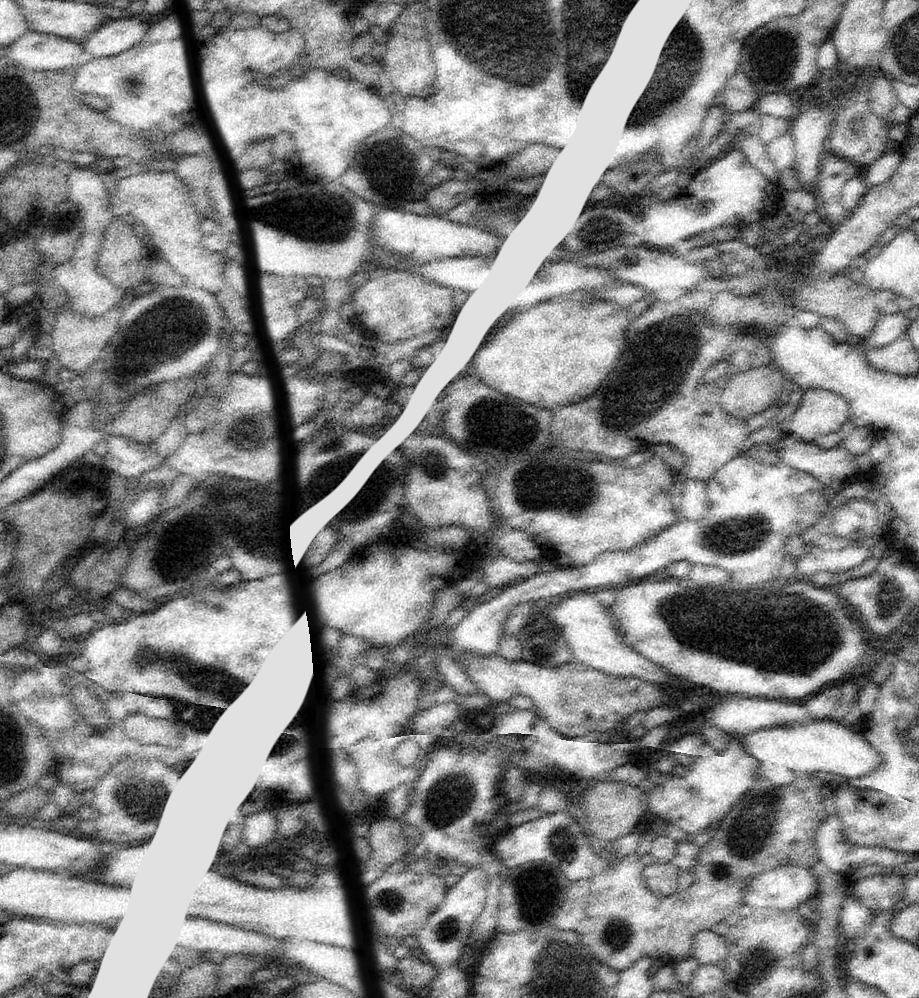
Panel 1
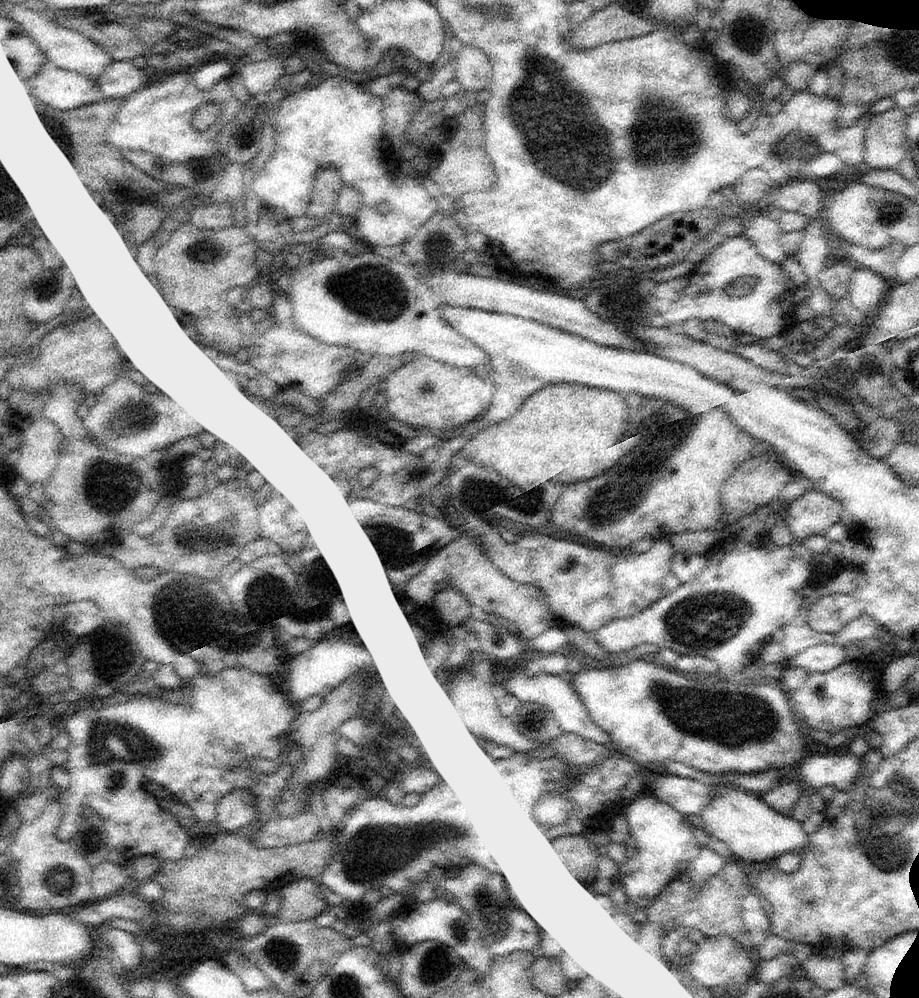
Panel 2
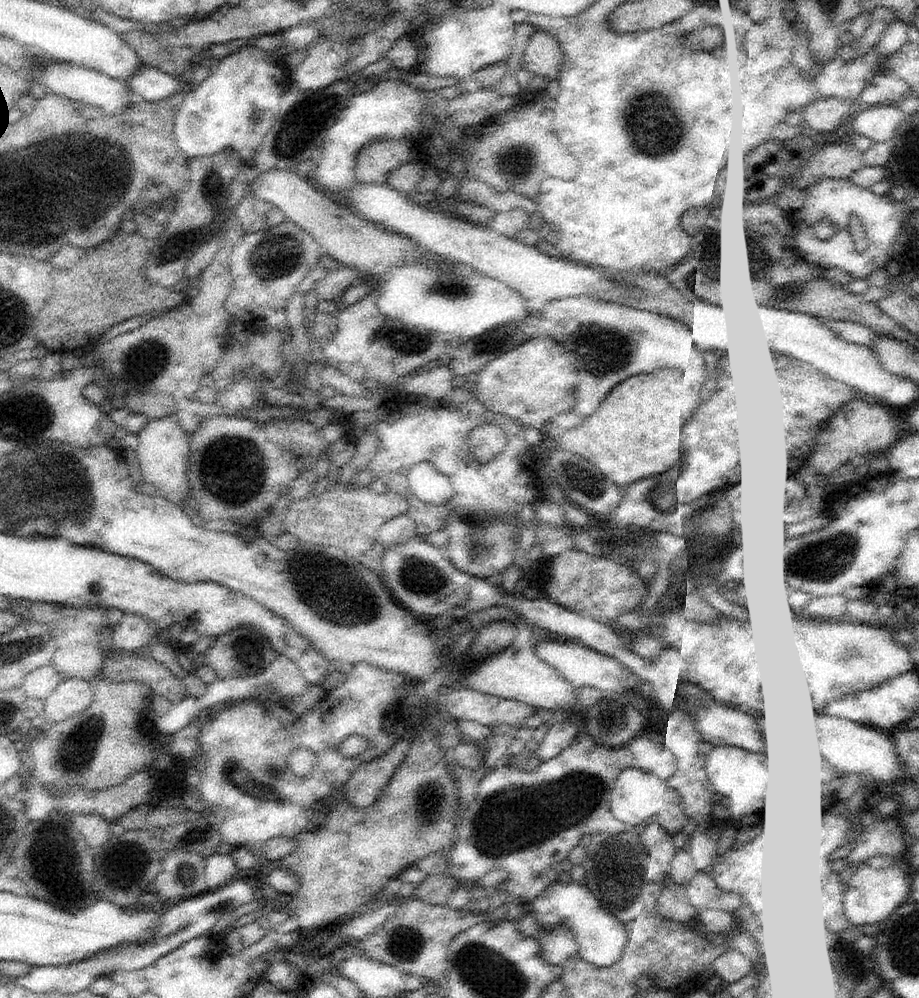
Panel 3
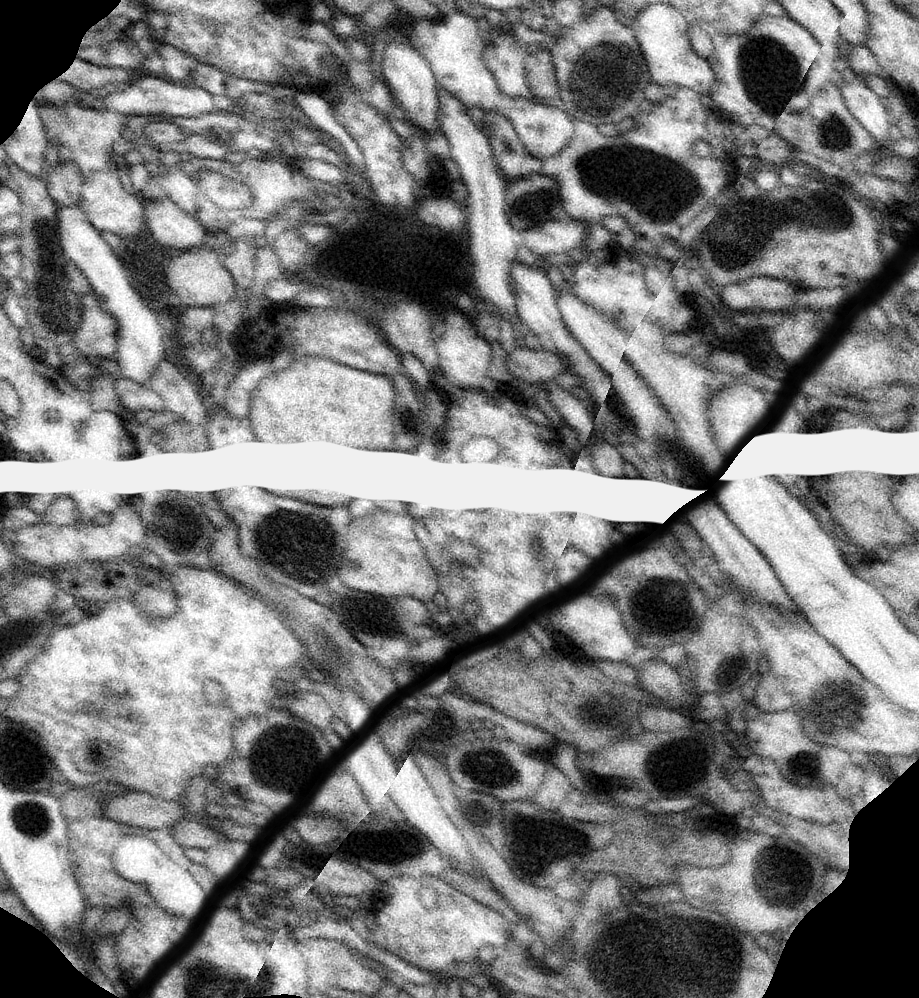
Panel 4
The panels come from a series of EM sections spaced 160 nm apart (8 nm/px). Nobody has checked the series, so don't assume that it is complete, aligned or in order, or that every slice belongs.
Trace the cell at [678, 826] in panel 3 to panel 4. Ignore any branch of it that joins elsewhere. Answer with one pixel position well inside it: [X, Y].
[539, 65]

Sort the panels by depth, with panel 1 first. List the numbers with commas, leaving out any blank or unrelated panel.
1, 2, 3, 4

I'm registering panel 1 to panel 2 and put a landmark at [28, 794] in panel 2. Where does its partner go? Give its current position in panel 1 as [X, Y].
[117, 725]

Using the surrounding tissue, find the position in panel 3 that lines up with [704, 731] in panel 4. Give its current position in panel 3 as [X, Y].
[142, 402]

